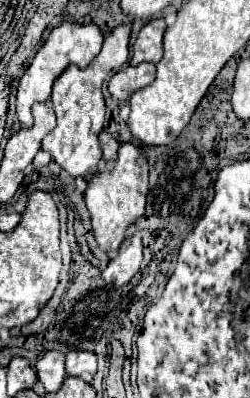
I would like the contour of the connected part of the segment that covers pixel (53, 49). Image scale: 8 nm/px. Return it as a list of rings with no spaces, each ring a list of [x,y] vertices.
[[[63,23],[63,25],[55,27],[51,31],[51,35],[47,37],[47,41],[43,43],[43,47],[33,57],[29,69],[25,71],[25,75],[19,81],[19,89],[17,89],[17,117],[19,117],[19,121],[25,127],[31,127],[33,125],[31,113],[33,103],[45,103],[51,97],[51,87],[53,87],[55,79],[69,65],[77,65],[79,69],[85,69],[99,55],[101,45],[103,45],[103,33],[101,33],[101,29],[97,25]]]

